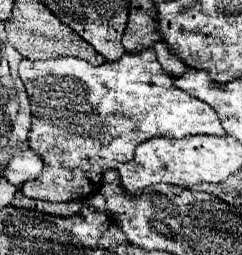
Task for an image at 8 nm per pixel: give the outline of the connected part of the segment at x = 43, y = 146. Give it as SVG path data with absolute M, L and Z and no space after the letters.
M154 49L140 53L126 53L118 61L106 61L94 67L76 57L60 57L48 61L24 59L18 67L20 79L28 91L32 103L32 131L28 135L28 147L42 155L44 171L40 179L22 185L22 193L30 199L42 201L80 201L98 193L102 175L116 169L118 163L126 163L134 157L140 143L152 137L186 137L186 135L226 135L218 115L208 103L202 103L184 91L178 91L172 77L164 75L160 63L154 57Z

